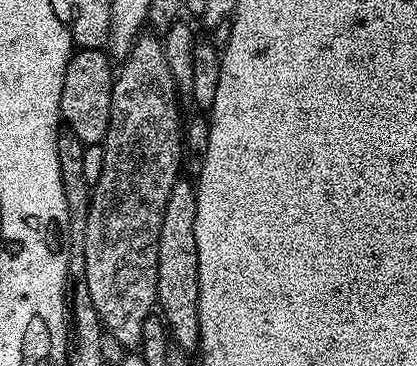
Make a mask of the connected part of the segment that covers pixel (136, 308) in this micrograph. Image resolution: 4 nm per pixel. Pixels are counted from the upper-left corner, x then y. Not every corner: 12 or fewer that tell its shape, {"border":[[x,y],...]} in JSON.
{"border":[[141,33],[112,83],[84,233],[101,327],[158,306],[158,236],[186,142]]}

